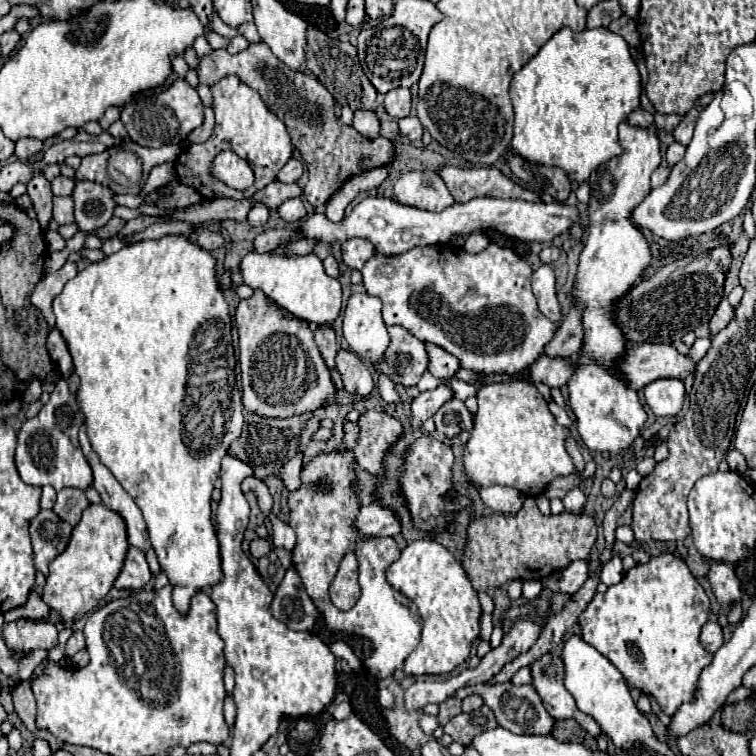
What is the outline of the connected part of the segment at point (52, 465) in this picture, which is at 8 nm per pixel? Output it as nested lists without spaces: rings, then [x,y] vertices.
[[[61,377],[55,391],[51,393],[51,399],[43,405],[39,415],[27,419],[17,435],[17,471],[25,483],[41,487],[49,483],[55,491],[61,491],[63,487],[87,489],[91,485],[93,473],[77,441],[77,429],[81,427],[81,421],[83,415],[79,405],[69,393],[67,379]]]

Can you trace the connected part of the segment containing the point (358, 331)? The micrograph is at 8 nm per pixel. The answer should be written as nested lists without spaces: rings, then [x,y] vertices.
[[[367,293],[349,297],[343,317],[343,337],[363,361],[379,363],[389,347],[389,333],[381,317],[381,301]]]

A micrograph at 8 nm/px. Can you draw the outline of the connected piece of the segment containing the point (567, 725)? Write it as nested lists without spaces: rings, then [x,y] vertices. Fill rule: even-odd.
[[[563,719],[555,723],[551,735],[563,743],[583,743],[587,733],[581,729],[581,725],[575,719]]]

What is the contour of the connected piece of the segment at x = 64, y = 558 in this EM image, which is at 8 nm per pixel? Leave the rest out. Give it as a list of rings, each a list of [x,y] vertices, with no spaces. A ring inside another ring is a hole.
[[[101,503],[89,505],[83,511],[81,521],[73,529],[71,543],[67,545],[65,553],[55,557],[53,563],[49,565],[49,577],[43,591],[43,599],[51,607],[51,615],[45,621],[49,623],[75,621],[83,613],[93,609],[113,587],[123,567],[127,549],[129,541],[123,517]]]

